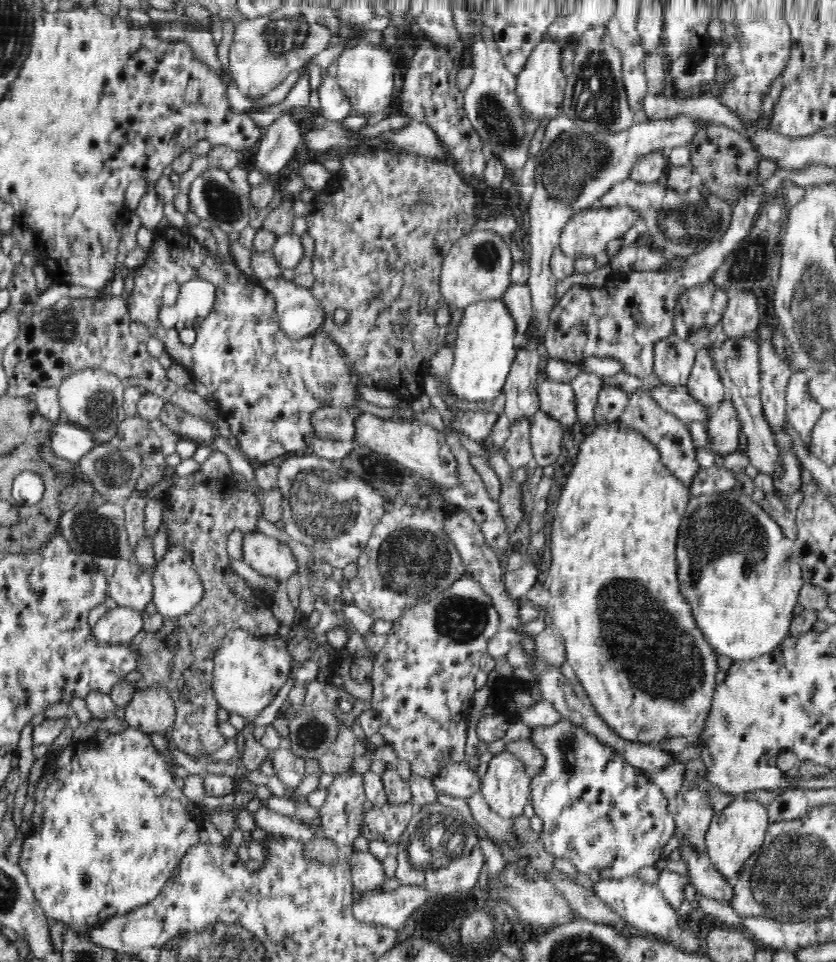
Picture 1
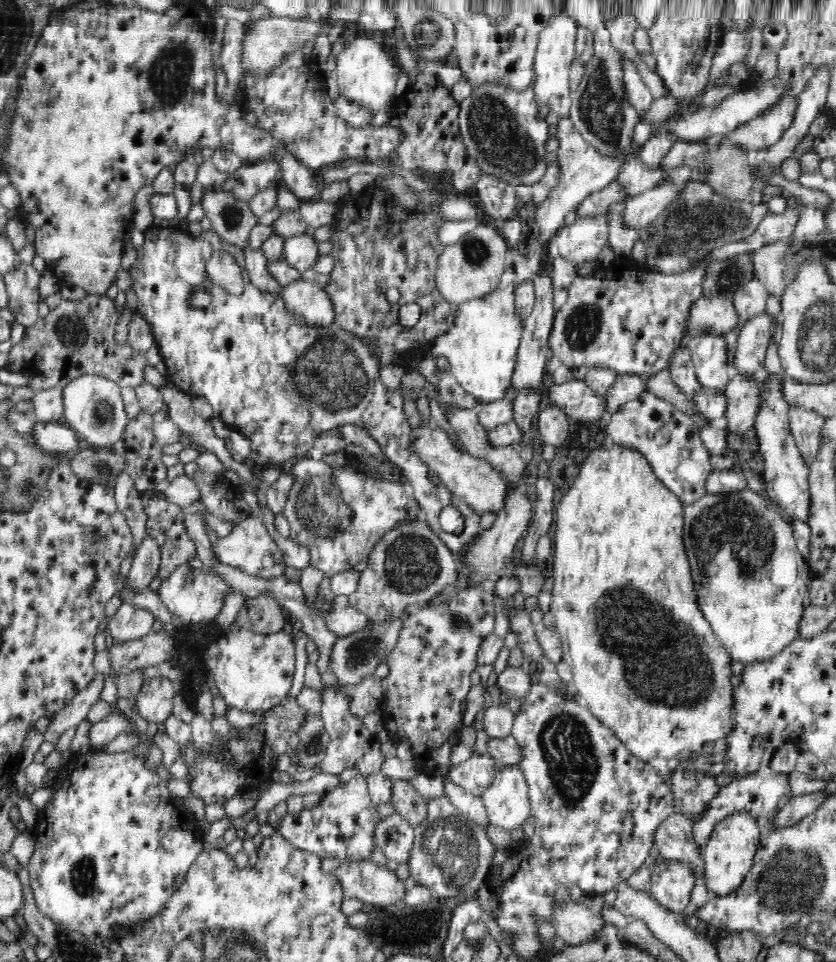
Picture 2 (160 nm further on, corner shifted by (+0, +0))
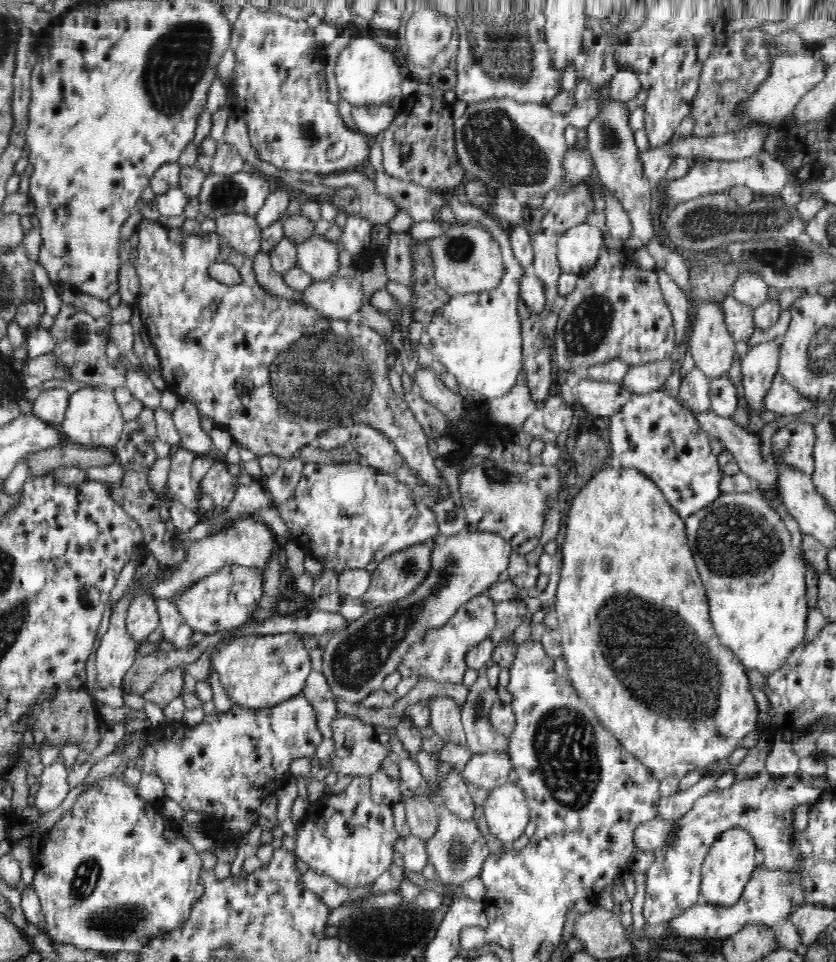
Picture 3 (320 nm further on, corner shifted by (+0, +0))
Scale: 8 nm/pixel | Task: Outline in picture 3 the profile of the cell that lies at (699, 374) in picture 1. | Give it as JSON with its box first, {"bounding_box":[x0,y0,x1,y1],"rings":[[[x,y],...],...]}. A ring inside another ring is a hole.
{"bounding_box":[690,302,736,382],"rings":[[[718,302],[700,305],[691,340],[690,356],[709,382],[729,373],[731,364],[736,360],[736,342],[723,323]]]}

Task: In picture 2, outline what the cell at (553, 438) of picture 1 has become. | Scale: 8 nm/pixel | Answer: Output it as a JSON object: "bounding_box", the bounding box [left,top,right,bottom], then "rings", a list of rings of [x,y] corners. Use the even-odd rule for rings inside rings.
{"bounding_box":[538,407,569,448],"rings":[[[556,407],[539,410],[538,434],[543,448],[558,448],[568,436],[569,423],[566,415]]]}

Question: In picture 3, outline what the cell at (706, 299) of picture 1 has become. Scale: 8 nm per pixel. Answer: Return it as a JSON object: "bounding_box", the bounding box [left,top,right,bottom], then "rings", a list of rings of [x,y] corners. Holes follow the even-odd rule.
{"bounding_box":[719,297,754,342],"rings":[[[724,297],[719,307],[730,336],[735,342],[747,342],[754,332],[752,310],[733,297]]]}

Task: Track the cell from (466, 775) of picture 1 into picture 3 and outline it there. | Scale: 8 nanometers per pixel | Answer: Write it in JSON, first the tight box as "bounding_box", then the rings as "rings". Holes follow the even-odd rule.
{"bounding_box":[462,753,511,791],"rings":[[[473,753],[462,776],[469,786],[489,791],[506,782],[511,769],[508,753]]]}

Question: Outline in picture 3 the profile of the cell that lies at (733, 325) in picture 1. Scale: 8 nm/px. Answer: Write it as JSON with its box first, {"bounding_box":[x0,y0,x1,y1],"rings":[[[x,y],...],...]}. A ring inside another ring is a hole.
{"bounding_box":[733,270,770,311],"rings":[[[743,270],[733,285],[734,298],[752,311],[769,299],[768,290],[770,288],[768,284],[762,280],[759,274],[750,270]]]}

